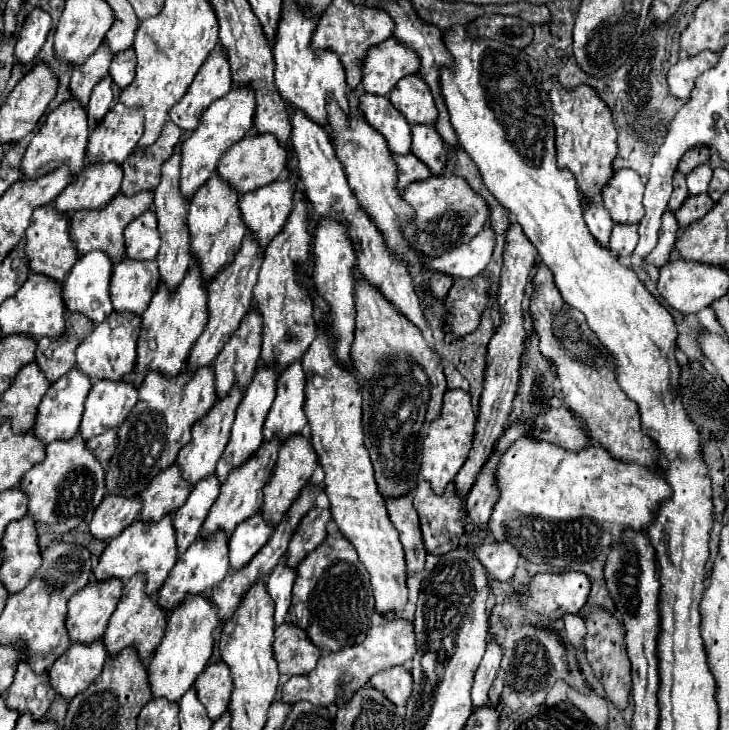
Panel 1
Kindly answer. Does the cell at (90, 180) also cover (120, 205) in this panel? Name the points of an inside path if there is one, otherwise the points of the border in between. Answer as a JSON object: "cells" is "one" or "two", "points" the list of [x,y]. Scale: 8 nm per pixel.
{"cells":"two","points":[[68,216],[69,214],[75,213],[76,211],[104,209],[104,207],[108,205],[108,203],[120,192]]}

